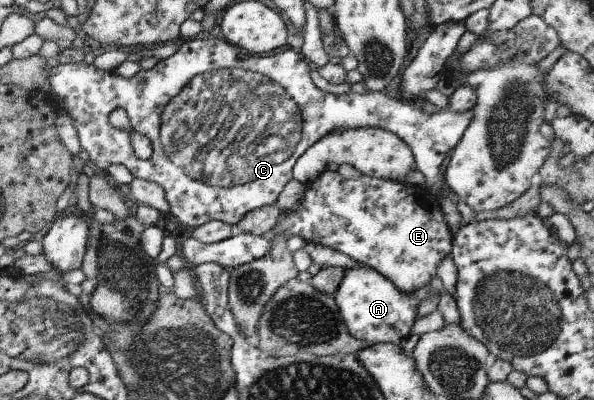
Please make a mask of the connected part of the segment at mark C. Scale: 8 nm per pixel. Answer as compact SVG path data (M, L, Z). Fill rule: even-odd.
M205 38L205 39L184 39L177 50L170 53L169 57L162 59L156 63L152 69L140 70L138 73L132 77L126 79L120 77L112 71L102 71L102 69L96 69L93 63L86 64L83 61L78 61L72 64L55 64L53 63L48 69L48 95L52 102L54 102L57 107L62 108L68 113L70 119L72 119L72 125L76 130L78 137L78 143L80 144L81 154L86 159L87 163L93 166L95 170L106 170L109 164L119 164L123 165L134 178L140 178L142 180L150 181L156 183L162 189L164 193L164 199L170 209L169 213L176 217L176 219L184 226L196 228L204 223L211 220L219 220L226 223L230 227L235 227L251 210L255 208L263 207L264 205L272 205L277 201L278 195L284 189L284 185L293 177L291 175L293 171L294 163L298 160L298 157L302 156L302 153L309 149L316 141L319 141L324 135L328 133L344 130L344 129L358 129L358 128L380 128L393 135L396 135L399 139L402 139L403 143L406 143L410 147L412 158L414 161L414 168L416 171L420 172L423 176L424 182L422 188L426 191L431 191L432 187L438 183L437 174L440 171L440 165L446 153L456 146L456 143L460 141L464 129L468 127L470 119L472 119L472 113L468 111L460 111L460 113L452 113L452 111L439 110L437 113L427 114L425 111L421 111L413 107L411 101L406 101L406 99L401 99L397 97L388 97L382 92L368 92L364 94L344 93L342 95L332 95L332 93L324 93L320 91L318 87L315 87L309 77L309 68L307 62L301 57L295 49L286 49L284 51L278 51L274 53L272 57L270 55L262 55L262 57L248 55L246 52L242 52L238 47L230 45L222 39ZM205 103L210 103L212 109L210 113L212 119L206 121L202 119L202 131L200 131L200 139L194 139L194 137L188 137L190 133L186 133L186 129L182 131L182 127L186 127L184 123L189 124L189 127L194 123L195 117L200 121L198 113L201 112L203 105ZM122 108L126 112L128 121L130 123L130 131L135 131L137 133L145 136L150 144L152 145L152 155L142 161L142 159L137 159L134 157L132 147L130 145L130 135L129 132L124 130L116 129L108 123L109 113L116 109Z

